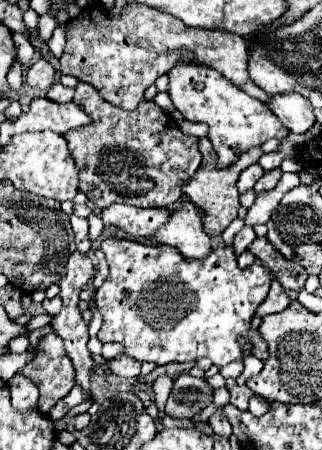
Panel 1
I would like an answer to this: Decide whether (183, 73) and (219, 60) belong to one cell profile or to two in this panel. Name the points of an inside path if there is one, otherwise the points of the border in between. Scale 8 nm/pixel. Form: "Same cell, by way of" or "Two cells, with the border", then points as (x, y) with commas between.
Two cells, with the border (168, 75), (174, 66), (183, 61), (209, 66), (220, 72), (225, 79), (235, 84), (246, 94), (267, 103)

